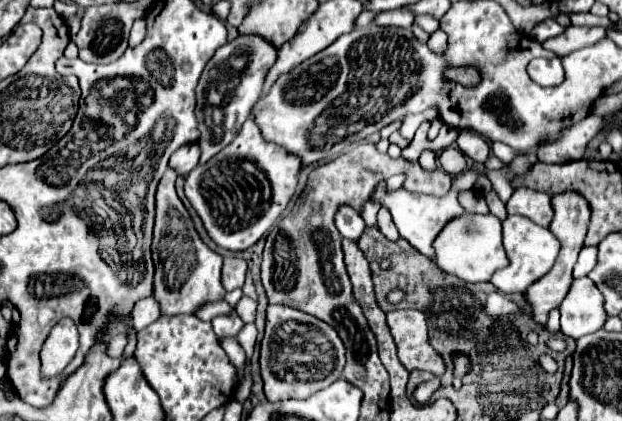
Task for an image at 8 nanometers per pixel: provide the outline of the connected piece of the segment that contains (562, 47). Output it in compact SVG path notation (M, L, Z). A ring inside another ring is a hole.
M569 26L563 34L545 40L543 46L554 52L558 57L563 57L574 50L580 49L580 46L593 46L603 38L605 38L605 28L601 28L601 26L595 26L595 28Z

